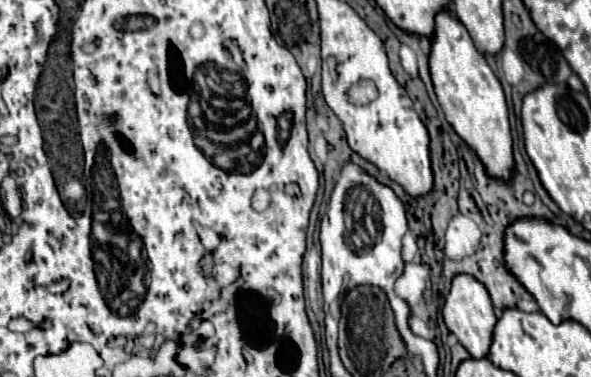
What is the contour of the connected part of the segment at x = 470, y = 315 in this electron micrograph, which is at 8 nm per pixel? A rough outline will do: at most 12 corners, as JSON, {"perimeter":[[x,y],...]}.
{"perimeter":[[455,276],[443,308],[471,358],[485,358],[495,328],[487,288]]}

